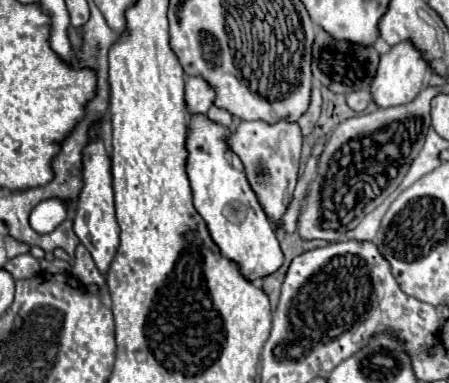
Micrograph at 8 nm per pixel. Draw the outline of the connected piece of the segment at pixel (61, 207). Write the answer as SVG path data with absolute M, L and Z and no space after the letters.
M62 198L42 200L30 212L30 226L38 234L50 234L66 220L68 208L70 208L70 200L62 200Z

